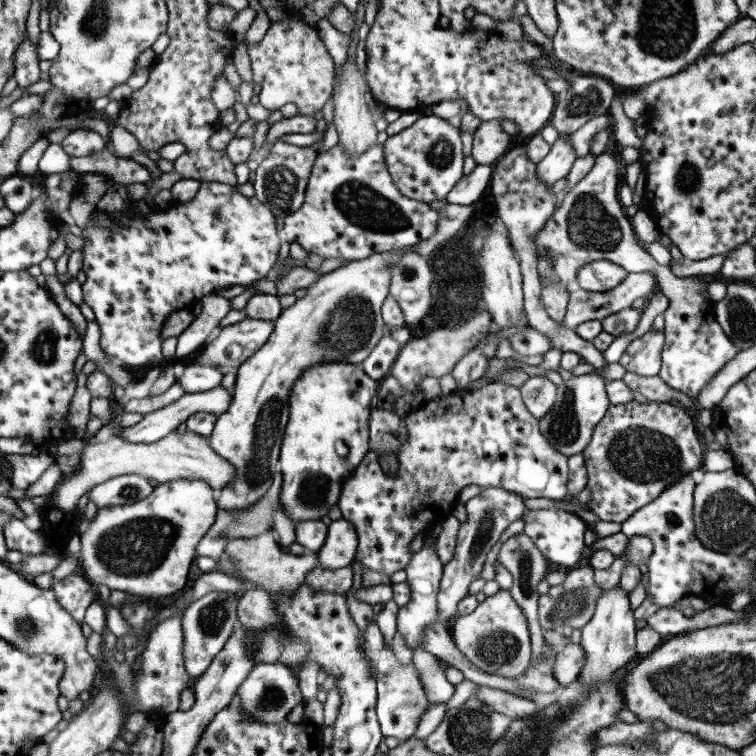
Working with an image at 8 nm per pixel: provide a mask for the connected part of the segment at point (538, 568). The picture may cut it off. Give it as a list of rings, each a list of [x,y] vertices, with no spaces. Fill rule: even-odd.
[[[515,534],[507,538],[499,548],[497,562],[509,572],[512,577],[512,585],[508,590],[517,606],[522,610],[526,618],[528,636],[530,640],[530,660],[538,660],[541,655],[542,629],[538,624],[536,584],[544,578],[545,574],[552,568],[547,559],[541,555],[537,546],[533,545],[531,539],[523,534]]]

